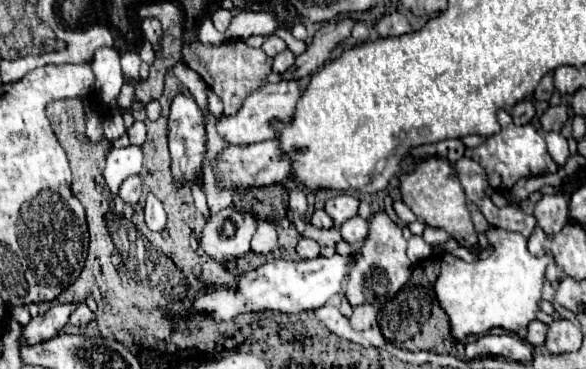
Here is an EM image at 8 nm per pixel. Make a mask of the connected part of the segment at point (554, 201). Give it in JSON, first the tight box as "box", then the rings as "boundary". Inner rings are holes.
{"box":[534,193,570,235],"boundary":[[[564,193],[542,195],[542,199],[534,207],[534,217],[538,225],[544,229],[544,233],[548,235],[560,233],[560,229],[570,221],[568,199],[564,197]]]}

